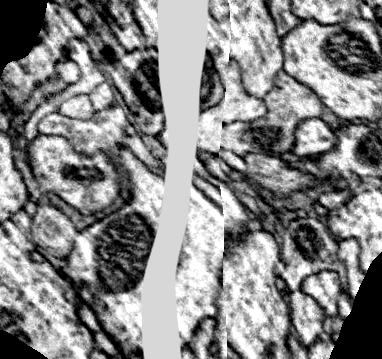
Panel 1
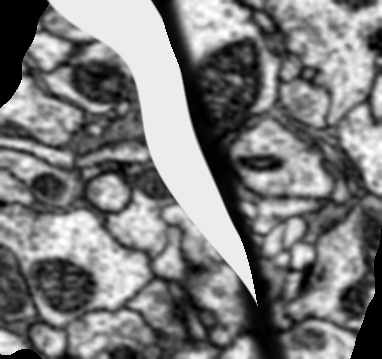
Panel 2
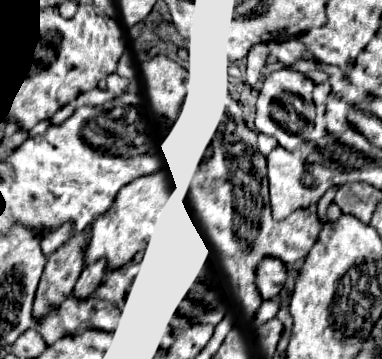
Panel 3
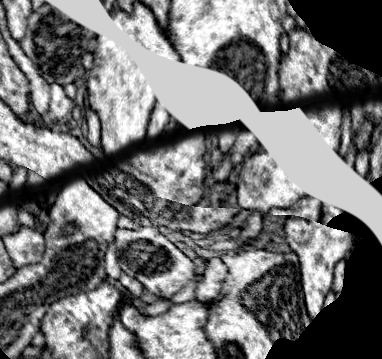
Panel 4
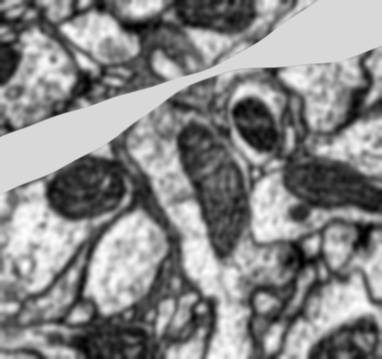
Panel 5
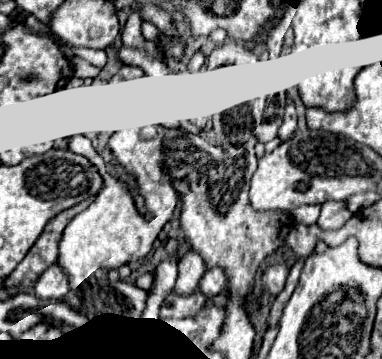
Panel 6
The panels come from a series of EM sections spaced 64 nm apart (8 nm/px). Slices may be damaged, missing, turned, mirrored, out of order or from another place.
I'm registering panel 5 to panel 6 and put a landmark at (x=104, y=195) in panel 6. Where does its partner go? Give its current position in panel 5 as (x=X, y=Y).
(x=129, y=206)

